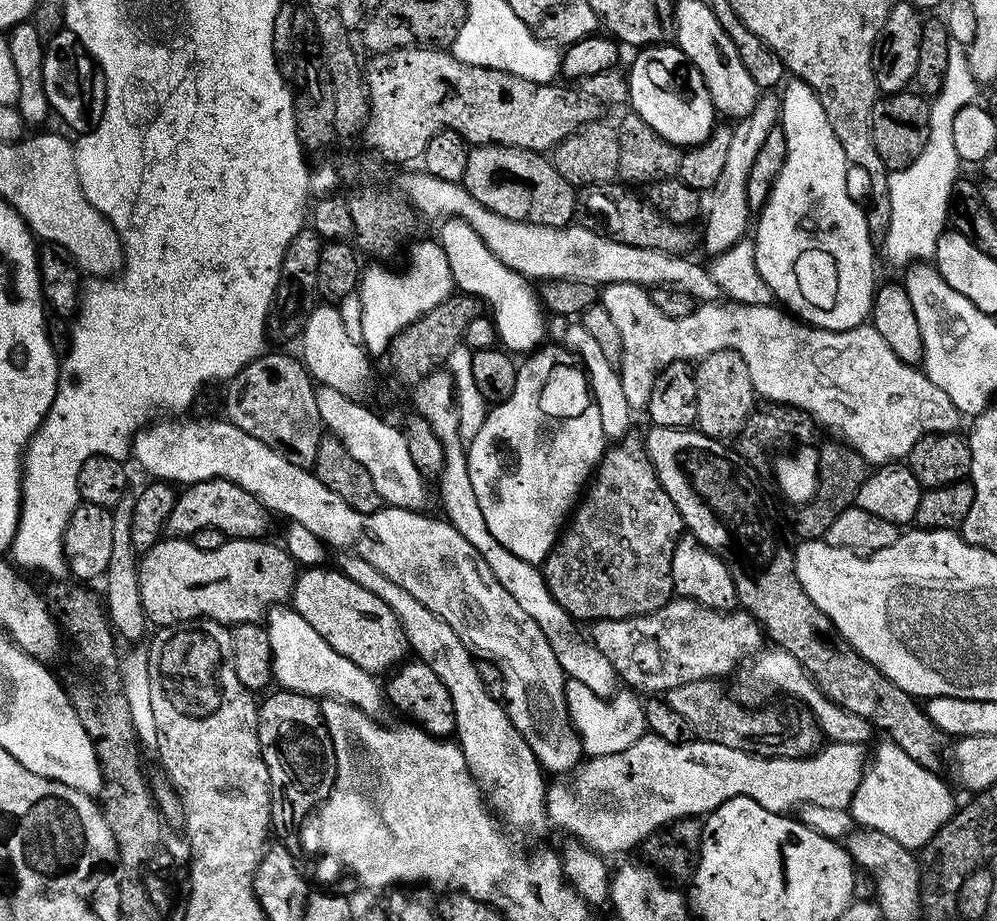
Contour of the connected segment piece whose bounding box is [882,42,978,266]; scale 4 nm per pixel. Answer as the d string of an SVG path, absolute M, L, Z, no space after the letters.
M950 43L950 62L946 62L946 78L942 90L937 92L930 104L930 138L918 154L918 158L903 172L892 172L888 178L890 194L890 226L882 237L884 252L896 264L911 266L917 262L928 262L936 255L936 243L948 224L948 200L956 185L957 157L952 150L952 138L956 118L962 106L973 103L972 96L978 89L968 68L968 53L965 45Z

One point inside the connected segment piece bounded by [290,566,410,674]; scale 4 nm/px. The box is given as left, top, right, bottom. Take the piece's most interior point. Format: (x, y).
(358, 624)

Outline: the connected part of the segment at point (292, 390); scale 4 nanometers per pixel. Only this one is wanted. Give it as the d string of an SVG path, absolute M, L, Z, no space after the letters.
M265 351L264 355L249 362L238 375L227 381L226 418L238 426L238 430L246 430L246 434L266 442L266 446L282 454L286 462L312 470L316 466L318 442L322 435L316 388L308 369L293 356Z

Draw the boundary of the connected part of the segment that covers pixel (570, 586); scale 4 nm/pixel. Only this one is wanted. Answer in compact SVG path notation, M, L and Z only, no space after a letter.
M629 434L623 440L615 441L597 464L590 487L583 493L562 535L543 562L544 581L558 606L570 614L600 612L596 614L607 614L614 620L644 616L647 612L663 608L673 599L674 550L685 532L678 506L674 506L674 502L670 502L670 494L662 490L643 439Z

